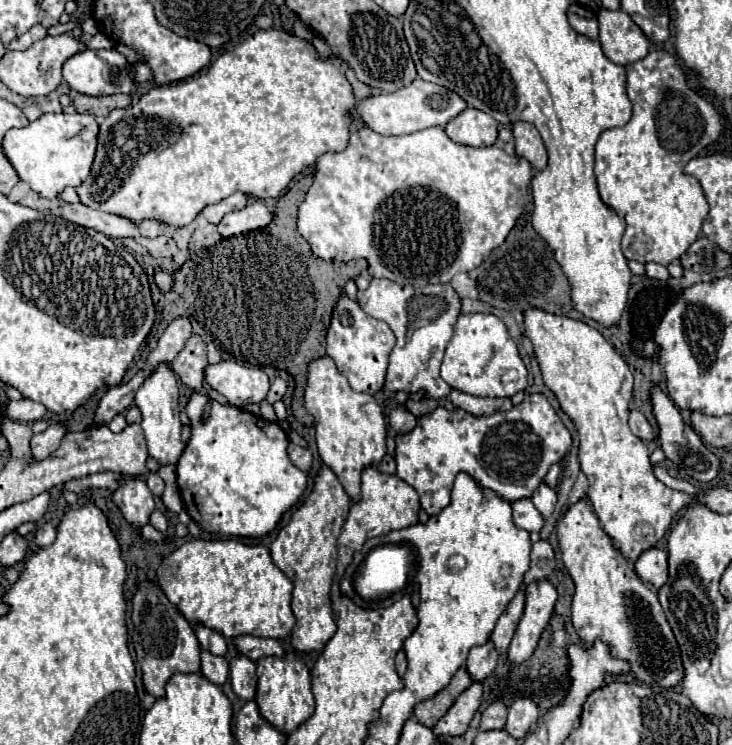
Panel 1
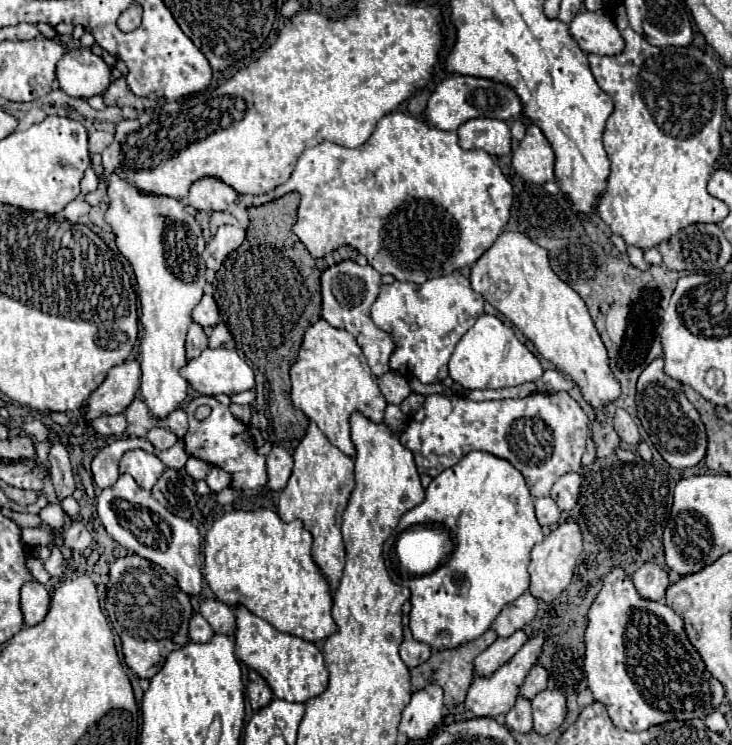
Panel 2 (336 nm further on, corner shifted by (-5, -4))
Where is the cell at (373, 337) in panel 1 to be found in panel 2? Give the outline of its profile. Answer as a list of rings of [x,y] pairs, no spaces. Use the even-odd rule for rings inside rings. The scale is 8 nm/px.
[[[341,261],[333,267],[329,267],[321,275],[321,293],[323,293],[323,319],[337,327],[349,331],[357,345],[363,349],[363,355],[367,357],[367,363],[371,371],[381,377],[383,373],[389,371],[389,357],[395,351],[395,341],[387,331],[381,331],[369,315],[369,307],[377,299],[381,285],[381,275],[371,267],[371,265],[357,265],[355,261]]]

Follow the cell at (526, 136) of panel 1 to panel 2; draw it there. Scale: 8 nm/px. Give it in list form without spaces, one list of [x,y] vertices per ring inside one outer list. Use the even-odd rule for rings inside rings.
[[[529,125],[523,141],[513,153],[513,167],[517,175],[521,175],[525,181],[543,185],[545,181],[555,179],[553,163],[555,155],[549,141],[537,125]]]

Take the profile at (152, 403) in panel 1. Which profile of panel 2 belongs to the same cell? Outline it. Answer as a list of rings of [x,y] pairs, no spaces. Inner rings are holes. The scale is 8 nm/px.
[[[117,175],[109,179],[109,209],[107,209],[107,223],[111,225],[115,233],[115,243],[121,251],[121,255],[127,257],[127,261],[133,267],[139,299],[141,299],[141,325],[143,325],[143,339],[139,345],[139,363],[141,363],[141,385],[139,385],[139,397],[145,401],[149,413],[153,419],[165,419],[169,417],[179,405],[187,399],[187,387],[189,383],[181,377],[181,369],[187,365],[185,357],[185,335],[187,327],[191,323],[191,311],[201,301],[203,289],[205,289],[205,263],[201,259],[201,253],[205,249],[205,241],[201,237],[199,223],[195,217],[187,215],[183,211],[183,203],[171,197],[145,197],[137,193],[127,181],[121,181]]]

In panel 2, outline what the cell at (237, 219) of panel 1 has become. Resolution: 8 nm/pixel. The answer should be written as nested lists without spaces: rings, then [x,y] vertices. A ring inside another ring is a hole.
[[[223,225],[207,243],[203,251],[203,261],[211,271],[217,271],[221,267],[221,261],[225,261],[225,257],[231,251],[235,251],[243,241],[245,241],[245,229],[235,225]]]

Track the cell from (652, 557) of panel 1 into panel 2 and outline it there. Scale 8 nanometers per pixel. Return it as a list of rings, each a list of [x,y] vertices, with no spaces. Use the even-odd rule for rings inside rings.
[[[657,563],[641,565],[633,573],[633,583],[637,587],[637,593],[641,593],[641,597],[649,597],[651,601],[663,601],[665,591],[671,585],[667,571]]]

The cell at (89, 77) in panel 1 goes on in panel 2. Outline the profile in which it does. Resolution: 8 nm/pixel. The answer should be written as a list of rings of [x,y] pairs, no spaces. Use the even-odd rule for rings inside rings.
[[[87,47],[71,49],[57,63],[57,81],[67,95],[89,99],[109,89],[111,67]]]

